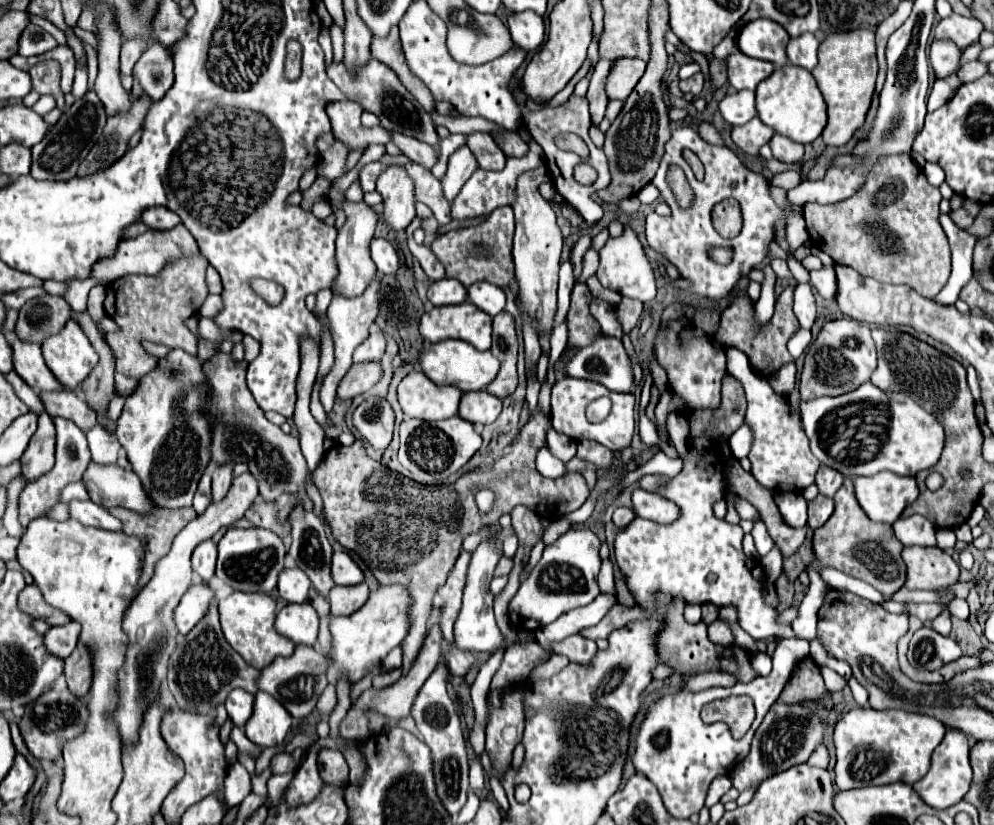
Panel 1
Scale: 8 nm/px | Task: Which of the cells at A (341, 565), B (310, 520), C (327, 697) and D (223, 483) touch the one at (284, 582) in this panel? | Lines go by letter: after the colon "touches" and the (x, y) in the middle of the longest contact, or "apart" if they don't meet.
A: apart
B: touches (304, 572)
C: apart
D: apart

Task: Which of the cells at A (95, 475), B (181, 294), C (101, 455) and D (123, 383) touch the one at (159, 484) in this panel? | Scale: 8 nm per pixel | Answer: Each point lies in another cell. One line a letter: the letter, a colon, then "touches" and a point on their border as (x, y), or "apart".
A: touches (144, 488)
B: touches (184, 350)
C: touches (118, 442)
D: touches (133, 390)

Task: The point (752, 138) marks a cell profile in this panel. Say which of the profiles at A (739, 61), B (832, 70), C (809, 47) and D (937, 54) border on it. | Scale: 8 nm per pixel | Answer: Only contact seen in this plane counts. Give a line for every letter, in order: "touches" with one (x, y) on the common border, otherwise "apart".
A: apart
B: apart
C: apart
D: apart

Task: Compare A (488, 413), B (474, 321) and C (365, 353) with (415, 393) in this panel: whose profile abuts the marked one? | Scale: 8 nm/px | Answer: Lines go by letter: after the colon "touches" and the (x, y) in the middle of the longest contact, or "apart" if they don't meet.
A: touches (458, 403)
B: apart
C: apart

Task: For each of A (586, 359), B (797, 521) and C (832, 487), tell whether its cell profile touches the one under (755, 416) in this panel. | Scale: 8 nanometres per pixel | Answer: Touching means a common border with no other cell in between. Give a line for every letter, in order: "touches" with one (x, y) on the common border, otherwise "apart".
A: apart
B: touches (787, 491)
C: touches (815, 474)

